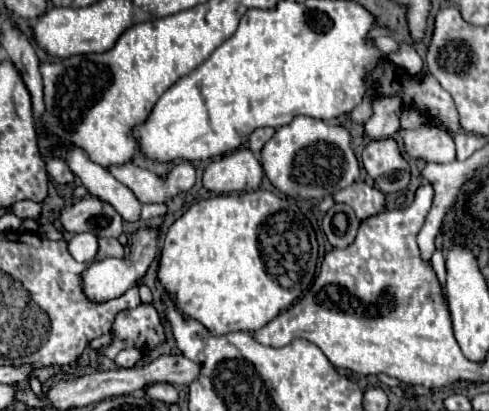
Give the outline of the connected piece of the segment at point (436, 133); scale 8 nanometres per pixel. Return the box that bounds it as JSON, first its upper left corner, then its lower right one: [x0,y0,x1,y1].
[399,126,455,162]

